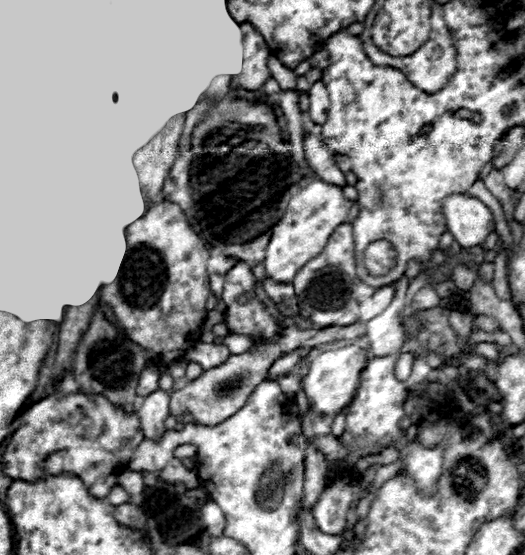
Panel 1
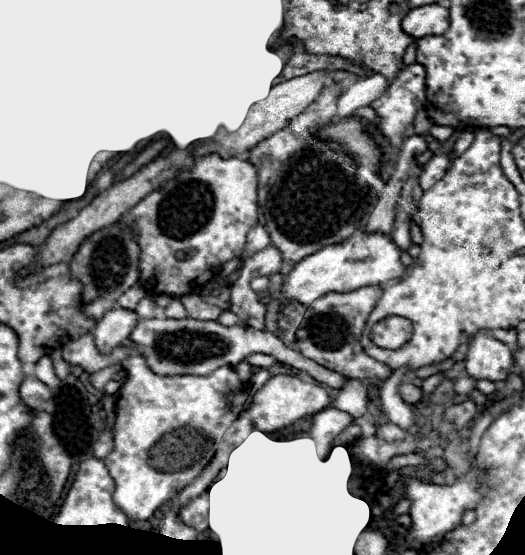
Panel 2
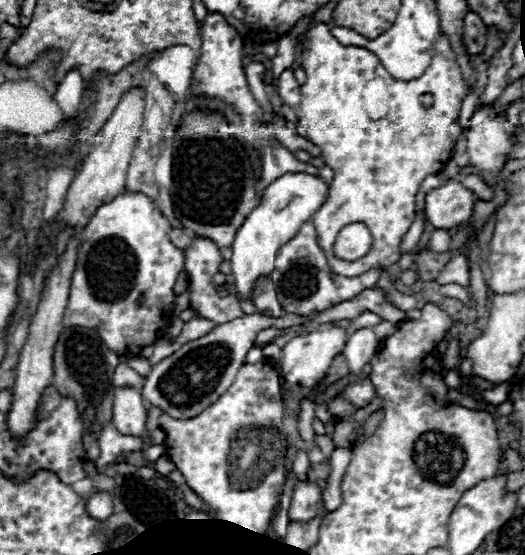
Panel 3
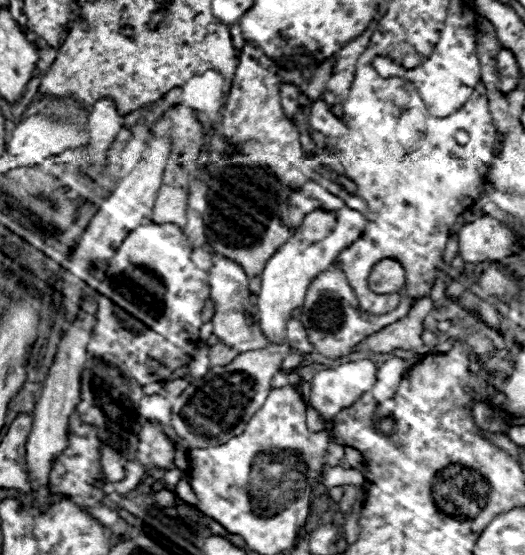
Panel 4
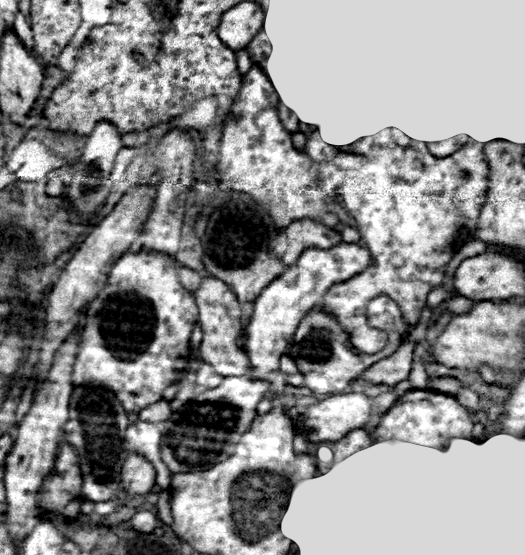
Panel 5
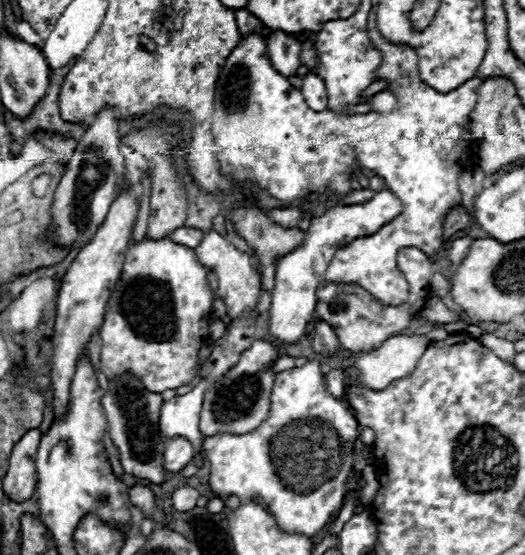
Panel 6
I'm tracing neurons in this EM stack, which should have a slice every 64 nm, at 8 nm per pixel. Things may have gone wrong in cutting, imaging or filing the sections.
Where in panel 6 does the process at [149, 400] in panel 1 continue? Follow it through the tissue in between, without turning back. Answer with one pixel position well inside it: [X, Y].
[179, 451]

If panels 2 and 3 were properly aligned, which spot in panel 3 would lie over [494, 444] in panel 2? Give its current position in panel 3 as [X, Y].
[501, 268]

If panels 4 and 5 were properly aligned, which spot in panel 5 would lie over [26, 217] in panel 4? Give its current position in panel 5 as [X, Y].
[23, 232]

